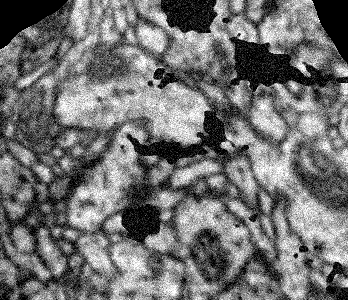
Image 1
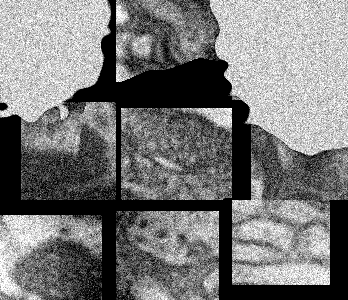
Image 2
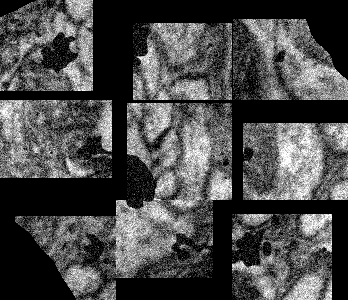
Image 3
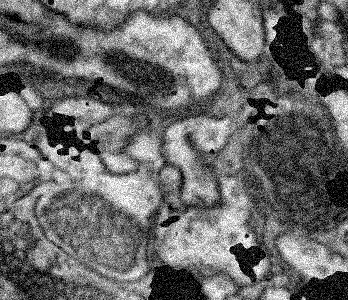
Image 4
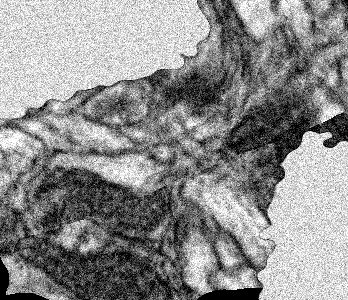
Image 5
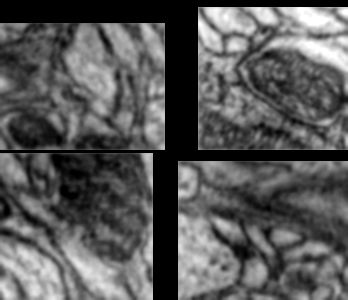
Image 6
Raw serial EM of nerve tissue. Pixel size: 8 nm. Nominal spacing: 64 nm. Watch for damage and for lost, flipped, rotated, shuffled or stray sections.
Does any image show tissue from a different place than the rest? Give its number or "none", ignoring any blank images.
1

